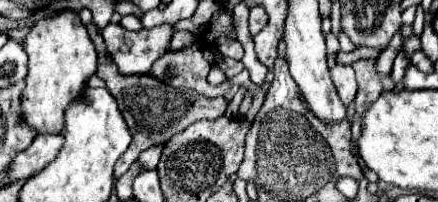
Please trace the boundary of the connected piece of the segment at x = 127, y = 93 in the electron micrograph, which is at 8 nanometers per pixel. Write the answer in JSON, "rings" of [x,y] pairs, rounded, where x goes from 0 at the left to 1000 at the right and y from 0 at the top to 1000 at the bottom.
{"rings":[[[199,129],[203,168],[208,168],[208,198],[221,238],[221,267],[226,267],[226,337],[221,337],[221,376],[240,396],[249,455],[258,465],[258,485],[267,495],[272,515],[272,545],[304,663],[304,703],[299,703],[299,733],[267,792],[267,822],[263,822],[263,871],[281,871],[295,822],[313,792],[317,752],[345,733],[345,723],[358,723],[358,713],[377,713],[390,693],[390,673],[418,653],[427,624],[436,624],[441,604],[450,594],[486,594],[486,584],[500,584],[509,574],[514,535],[518,535],[518,495],[514,485],[473,485],[463,465],[454,465],[450,446],[432,446],[432,436],[418,436],[418,446],[404,446],[358,386],[349,386],[345,366],[308,366],[308,376],[281,376],[267,356],[267,327],[258,307],[258,287],[249,277],[244,238],[240,238],[240,208],[235,188],[221,168],[217,129]]]}

